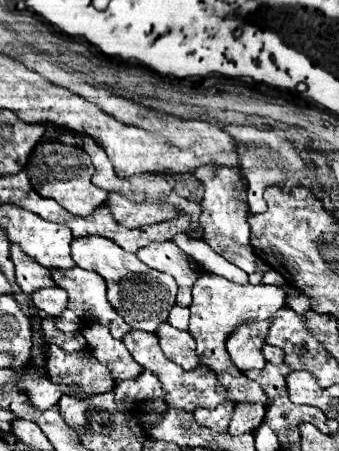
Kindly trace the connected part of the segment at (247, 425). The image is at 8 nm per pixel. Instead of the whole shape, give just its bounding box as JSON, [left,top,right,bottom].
[230,403,266,435]

